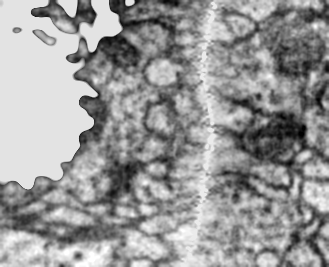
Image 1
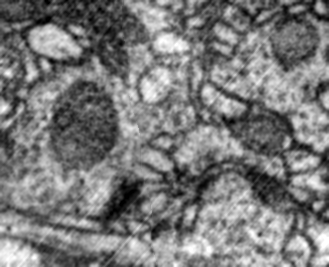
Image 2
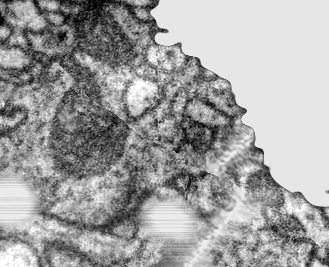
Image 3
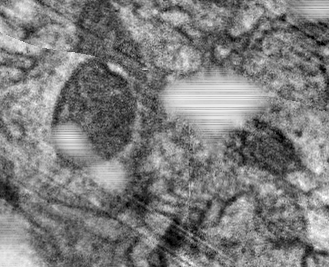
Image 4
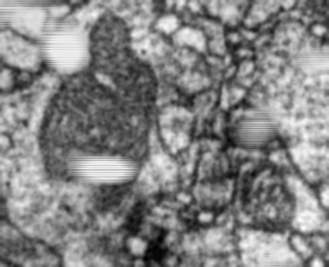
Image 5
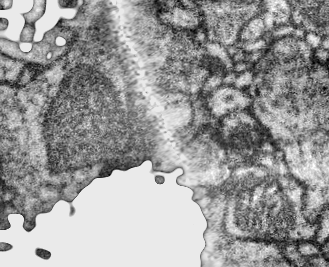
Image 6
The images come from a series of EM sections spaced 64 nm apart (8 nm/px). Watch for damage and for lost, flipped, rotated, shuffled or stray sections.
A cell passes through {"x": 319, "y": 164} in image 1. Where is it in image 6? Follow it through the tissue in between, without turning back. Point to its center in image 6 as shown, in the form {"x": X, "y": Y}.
{"x": 274, "y": 163}

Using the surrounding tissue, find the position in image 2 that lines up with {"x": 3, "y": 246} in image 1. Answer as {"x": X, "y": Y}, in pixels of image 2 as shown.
{"x": 7, "y": 255}

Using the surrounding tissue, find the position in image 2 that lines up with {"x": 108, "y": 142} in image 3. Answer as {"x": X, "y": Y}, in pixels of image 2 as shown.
{"x": 102, "y": 140}

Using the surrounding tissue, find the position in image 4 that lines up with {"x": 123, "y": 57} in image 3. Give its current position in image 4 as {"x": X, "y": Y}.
{"x": 128, "y": 57}

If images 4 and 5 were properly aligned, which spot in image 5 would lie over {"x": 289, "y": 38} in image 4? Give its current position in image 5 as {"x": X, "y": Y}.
{"x": 301, "y": 27}

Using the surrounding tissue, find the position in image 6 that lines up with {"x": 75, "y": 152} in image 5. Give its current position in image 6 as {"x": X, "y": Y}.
{"x": 77, "y": 144}

